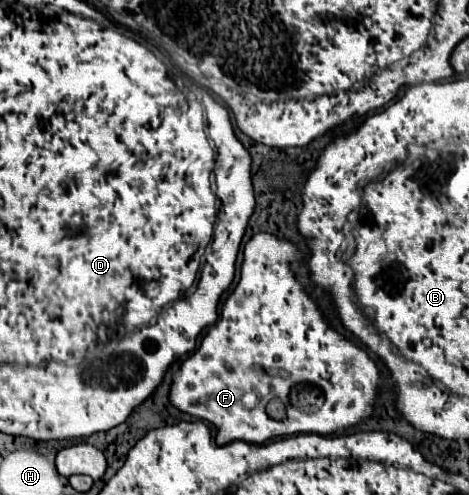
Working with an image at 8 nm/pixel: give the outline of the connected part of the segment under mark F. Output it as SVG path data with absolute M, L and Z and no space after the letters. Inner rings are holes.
M269 232L255 234L247 242L247 254L241 266L241 280L231 296L225 300L221 320L217 320L215 326L209 328L199 350L195 350L173 374L173 386L169 392L173 406L181 412L215 424L219 430L217 444L225 444L231 440L263 444L279 436L303 432L335 434L359 424L373 414L379 368L355 342L333 332L333 328L325 322L321 310L303 292L303 286L293 274L295 262L299 262L301 258L303 256L295 248L295 244L275 238ZM273 398L285 402L287 416L283 420L273 420L265 412L267 402Z

